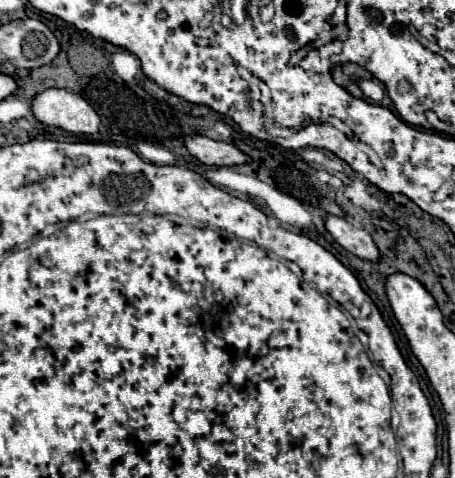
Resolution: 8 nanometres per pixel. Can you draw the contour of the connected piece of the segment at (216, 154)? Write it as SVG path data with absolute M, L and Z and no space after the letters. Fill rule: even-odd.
M185 136L183 148L193 158L209 166L237 166L249 162L249 158L233 144L211 140L207 136Z

